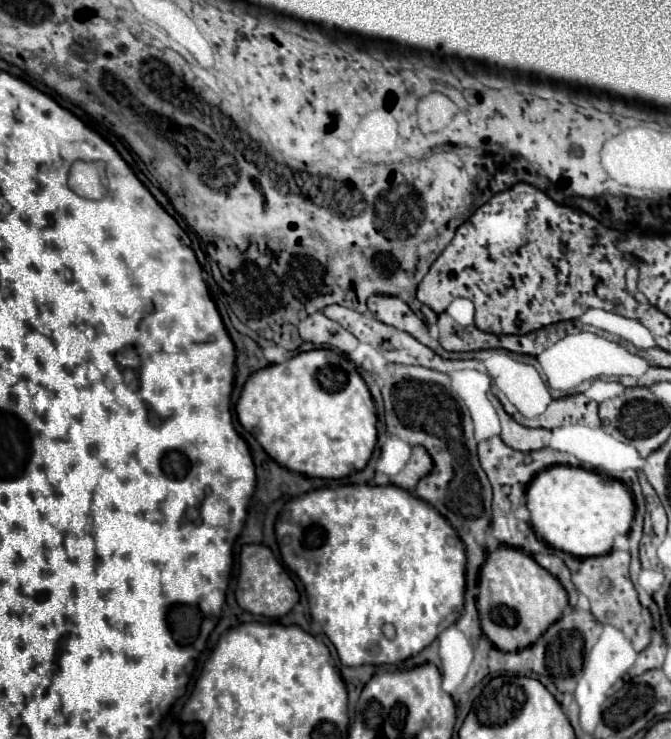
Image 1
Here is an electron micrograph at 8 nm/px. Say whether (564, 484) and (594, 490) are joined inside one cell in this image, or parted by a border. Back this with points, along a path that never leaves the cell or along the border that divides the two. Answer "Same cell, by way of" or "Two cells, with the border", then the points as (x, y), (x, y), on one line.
Same cell, by way of (578, 477)

